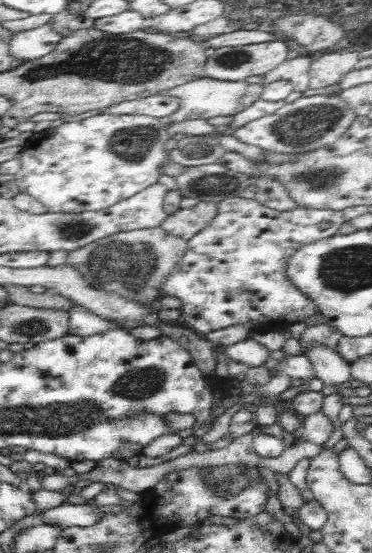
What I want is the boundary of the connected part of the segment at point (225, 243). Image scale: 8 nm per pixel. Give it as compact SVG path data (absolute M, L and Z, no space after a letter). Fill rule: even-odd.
M233 196L218 203L217 218L187 241L187 248L169 272L161 286L162 296L173 296L181 301L181 314L193 332L208 334L229 326L241 324L251 332L282 332L294 324L306 322L318 312L313 301L308 300L289 280L286 273L289 256L297 248L317 242L321 238L335 236L346 220L342 211L319 210L309 207L295 207L280 211L267 208L257 200ZM319 222L331 222L329 230L319 230Z

